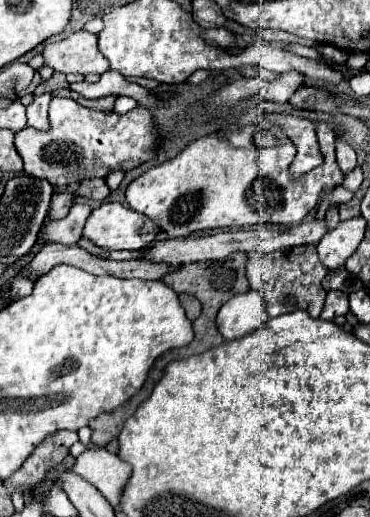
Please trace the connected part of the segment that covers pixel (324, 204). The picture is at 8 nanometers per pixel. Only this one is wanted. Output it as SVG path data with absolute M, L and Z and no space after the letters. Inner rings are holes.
M335 187L335 189L331 189L331 191L319 201L319 209L317 209L315 219L325 219L327 211L329 211L331 207L339 207L339 205L347 203L351 197L353 197L353 193L347 191L347 189L343 189L343 187Z

